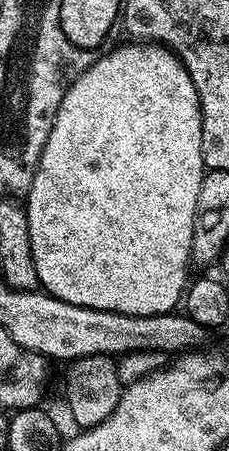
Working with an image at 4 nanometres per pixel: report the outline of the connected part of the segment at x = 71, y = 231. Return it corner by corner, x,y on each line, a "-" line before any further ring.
131,41
128,44
128,47
119,47
116,51
109,52
104,59
103,56
96,58
94,65
81,73
81,77
77,77
65,93
57,109
49,141
45,141
33,185
25,196
29,241
33,249
33,265
37,269
39,287
46,294
61,301
69,301
69,305
116,311
122,315
166,315
180,306
189,283
187,263
192,262
191,242
195,228
195,210
205,174
201,153
201,107
193,77
189,77
185,65
173,51
154,41

